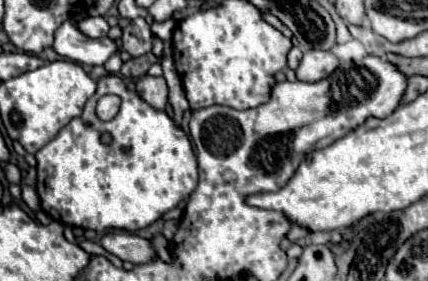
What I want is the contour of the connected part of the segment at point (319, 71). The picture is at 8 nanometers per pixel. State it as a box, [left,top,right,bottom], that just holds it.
[297,49,339,81]

